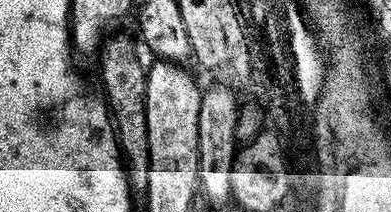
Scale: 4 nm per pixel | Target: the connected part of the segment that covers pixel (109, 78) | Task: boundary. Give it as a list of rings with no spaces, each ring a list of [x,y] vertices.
[[[115,32],[102,42],[99,71],[102,72],[102,89],[106,92],[105,104],[112,118],[112,128],[122,150],[122,160],[126,166],[126,177],[130,180],[130,191],[134,195],[145,194],[148,187],[148,115],[146,114],[146,70],[138,58],[139,46],[126,33]]]

